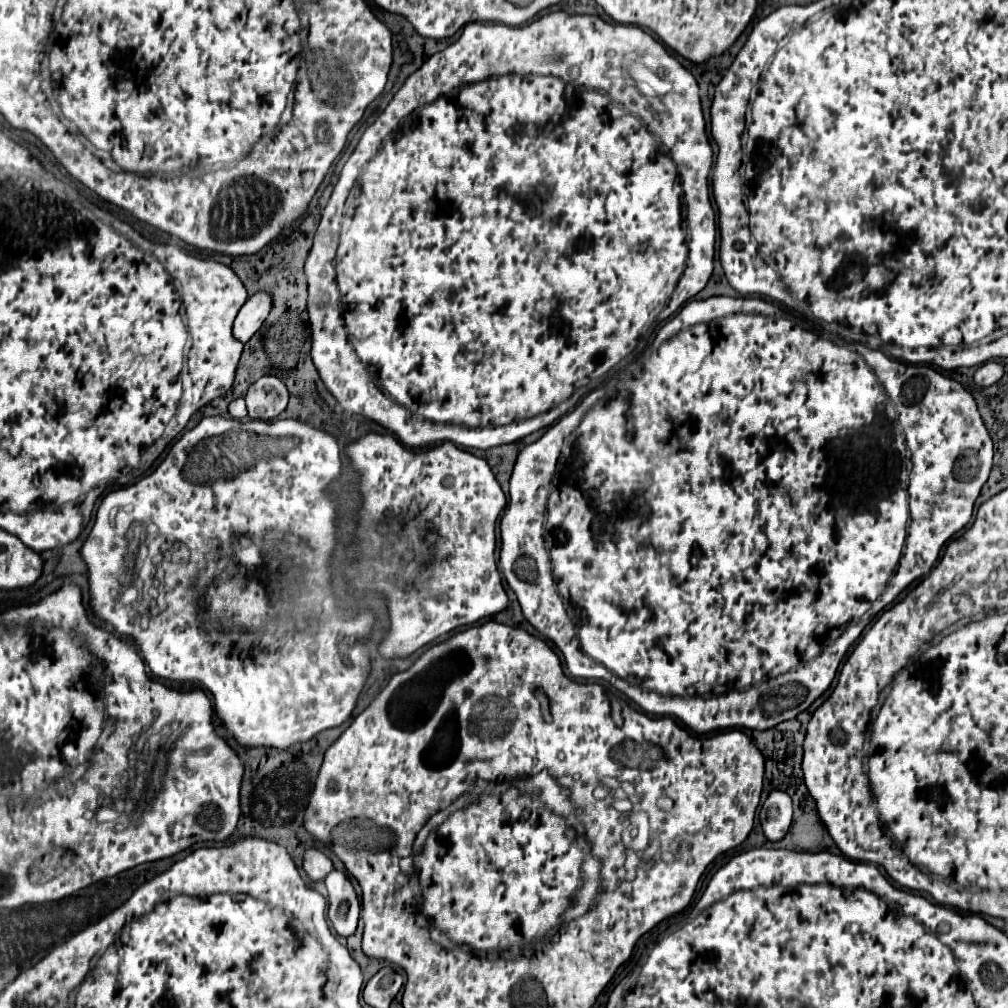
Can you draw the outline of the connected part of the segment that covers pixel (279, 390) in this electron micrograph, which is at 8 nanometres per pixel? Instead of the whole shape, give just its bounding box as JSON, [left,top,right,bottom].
[246,376,288,420]

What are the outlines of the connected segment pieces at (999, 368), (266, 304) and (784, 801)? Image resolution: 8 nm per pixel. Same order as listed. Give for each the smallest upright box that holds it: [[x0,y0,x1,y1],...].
[[974,362,1004,386],[232,292,272,344],[760,790,792,842]]

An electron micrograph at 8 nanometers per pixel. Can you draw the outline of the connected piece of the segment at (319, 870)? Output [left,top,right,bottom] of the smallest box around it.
[304,850,334,882]

